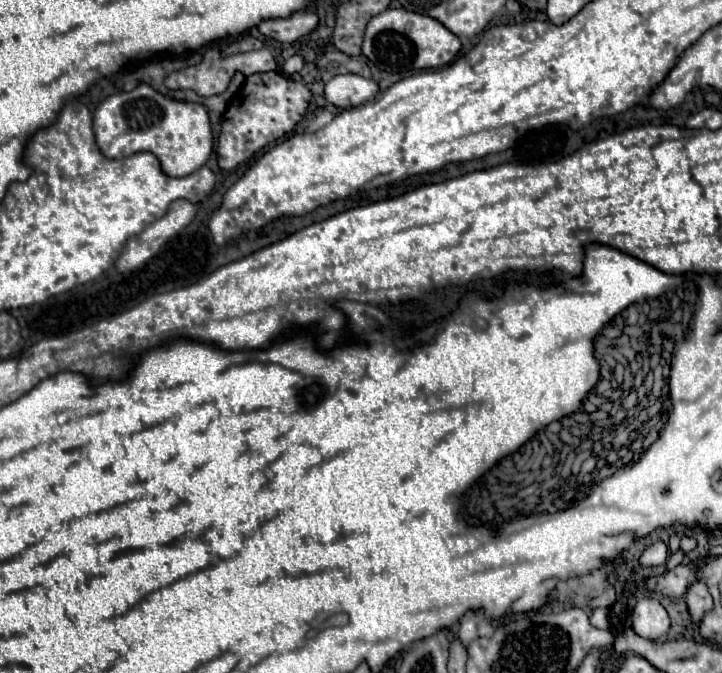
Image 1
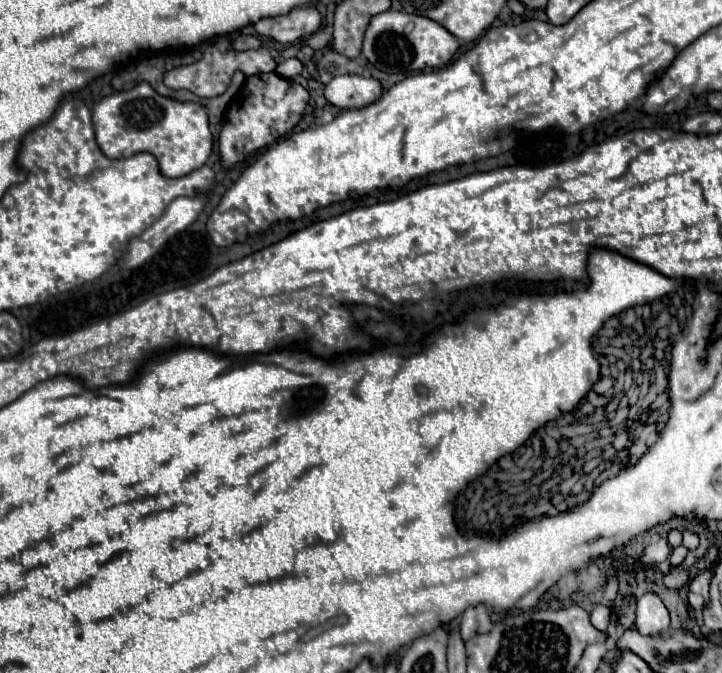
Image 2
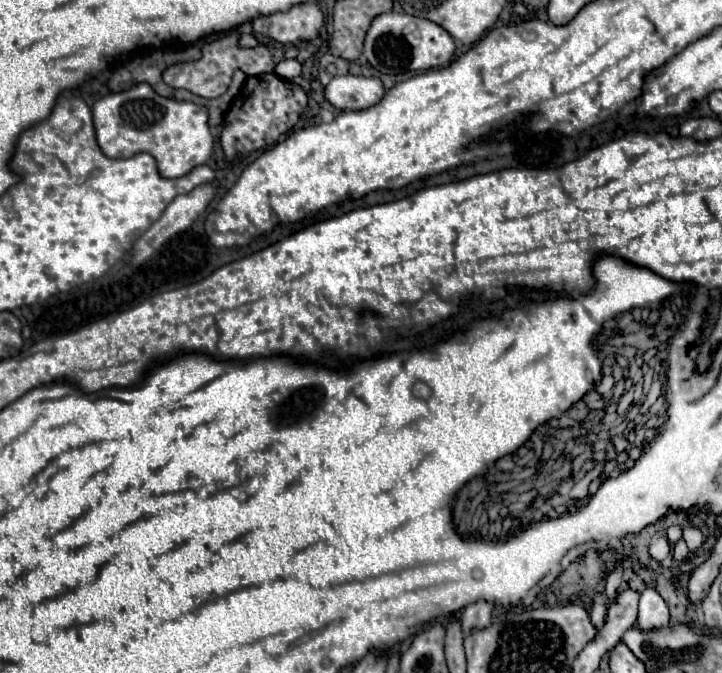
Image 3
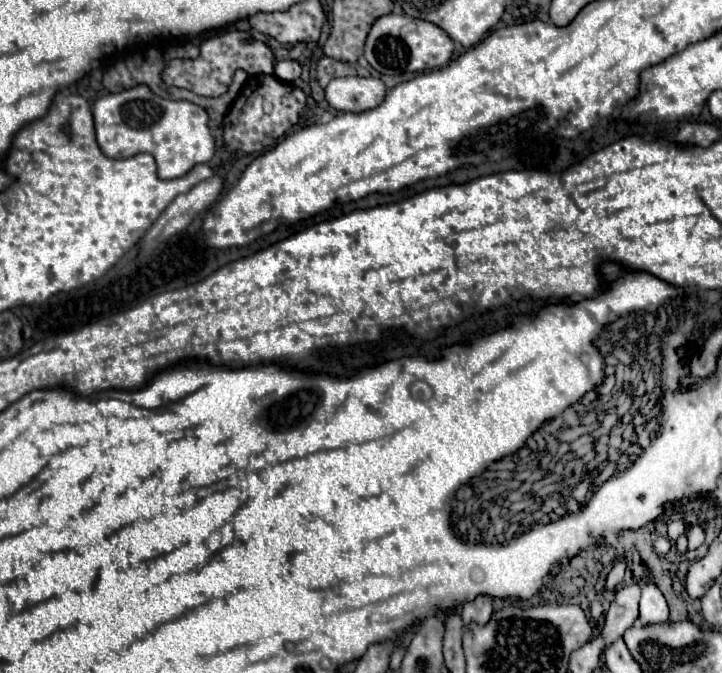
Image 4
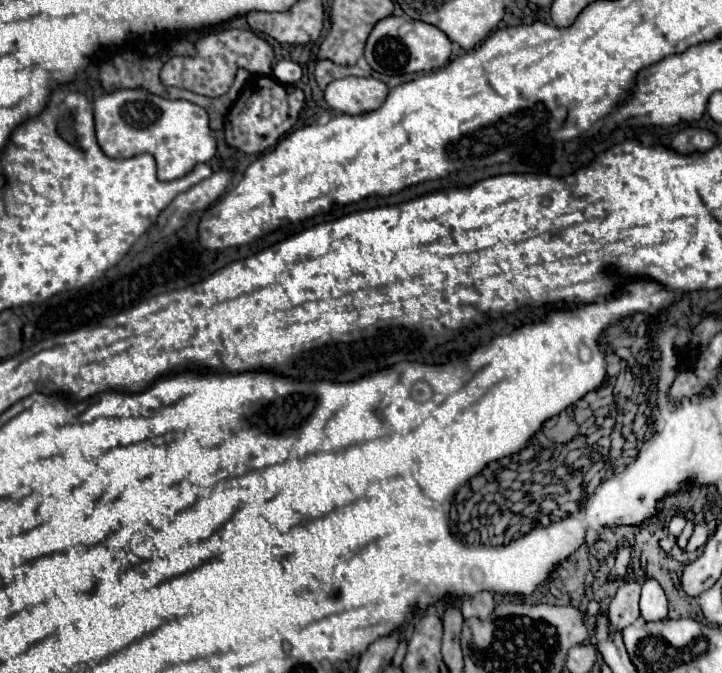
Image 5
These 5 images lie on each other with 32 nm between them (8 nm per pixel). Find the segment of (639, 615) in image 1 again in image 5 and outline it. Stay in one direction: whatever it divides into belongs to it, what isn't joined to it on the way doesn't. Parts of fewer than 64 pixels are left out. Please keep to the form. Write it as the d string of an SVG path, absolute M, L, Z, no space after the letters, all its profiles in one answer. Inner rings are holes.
M646 580L642 584L642 598L640 598L640 614L644 622L656 622L668 618L668 602L664 590L656 580Z

